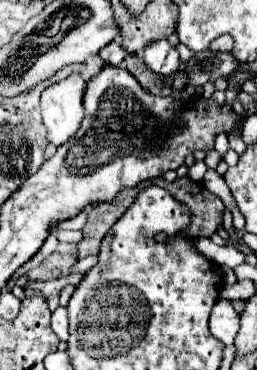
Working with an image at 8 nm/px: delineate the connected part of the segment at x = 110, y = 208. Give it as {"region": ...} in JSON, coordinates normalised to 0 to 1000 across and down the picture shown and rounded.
{"region":[[[545,492],[545,503],[467,514],[467,524],[436,546],[397,546],[397,551],[327,562],[327,573],[342,578],[342,595],[335,595],[335,611],[319,616],[327,643],[304,654],[296,697],[335,697],[335,692],[381,681],[405,632],[444,611],[444,600],[467,589],[467,578],[482,578],[482,568],[514,551],[521,530],[537,524],[537,514],[560,503],[576,503],[576,497]]]}

